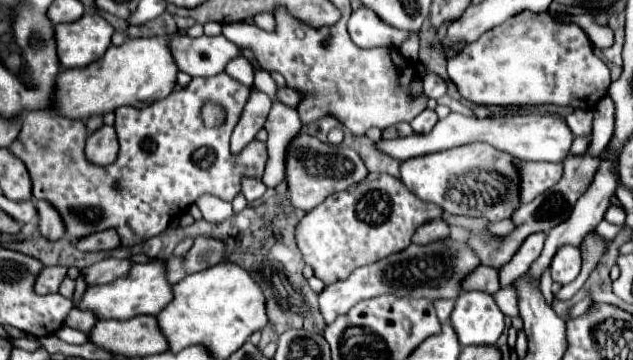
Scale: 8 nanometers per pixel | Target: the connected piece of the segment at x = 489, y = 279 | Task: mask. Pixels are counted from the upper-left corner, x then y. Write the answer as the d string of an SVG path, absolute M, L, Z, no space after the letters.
M480 265L476 271L470 271L464 277L464 283L460 283L460 289L462 291L478 289L478 291L488 291L490 295L496 293L500 289L500 285L498 285L498 269Z

